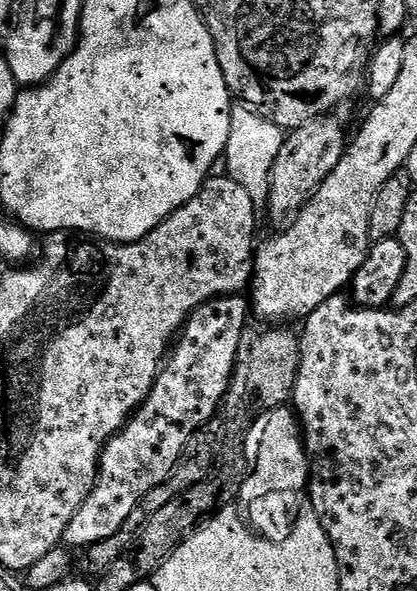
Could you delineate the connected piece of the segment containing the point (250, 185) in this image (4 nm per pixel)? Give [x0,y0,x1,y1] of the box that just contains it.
[224,103,285,208]

